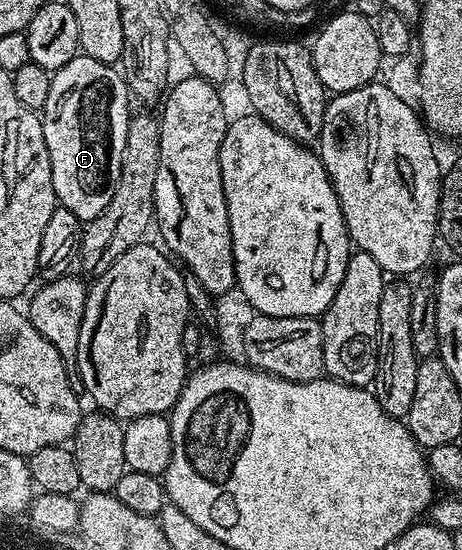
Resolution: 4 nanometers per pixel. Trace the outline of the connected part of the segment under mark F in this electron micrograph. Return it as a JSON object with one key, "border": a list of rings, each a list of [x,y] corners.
{"border":[[[86,56],[69,60],[51,75],[49,100],[41,111],[45,148],[49,148],[56,203],[81,220],[95,218],[113,200],[121,176],[121,152],[129,117],[129,91],[114,65]]]}

